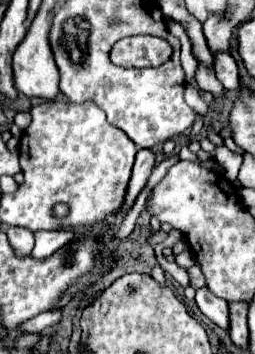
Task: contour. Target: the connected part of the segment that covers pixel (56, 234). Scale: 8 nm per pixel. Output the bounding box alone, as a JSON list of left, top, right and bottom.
[32,231,72,257]

